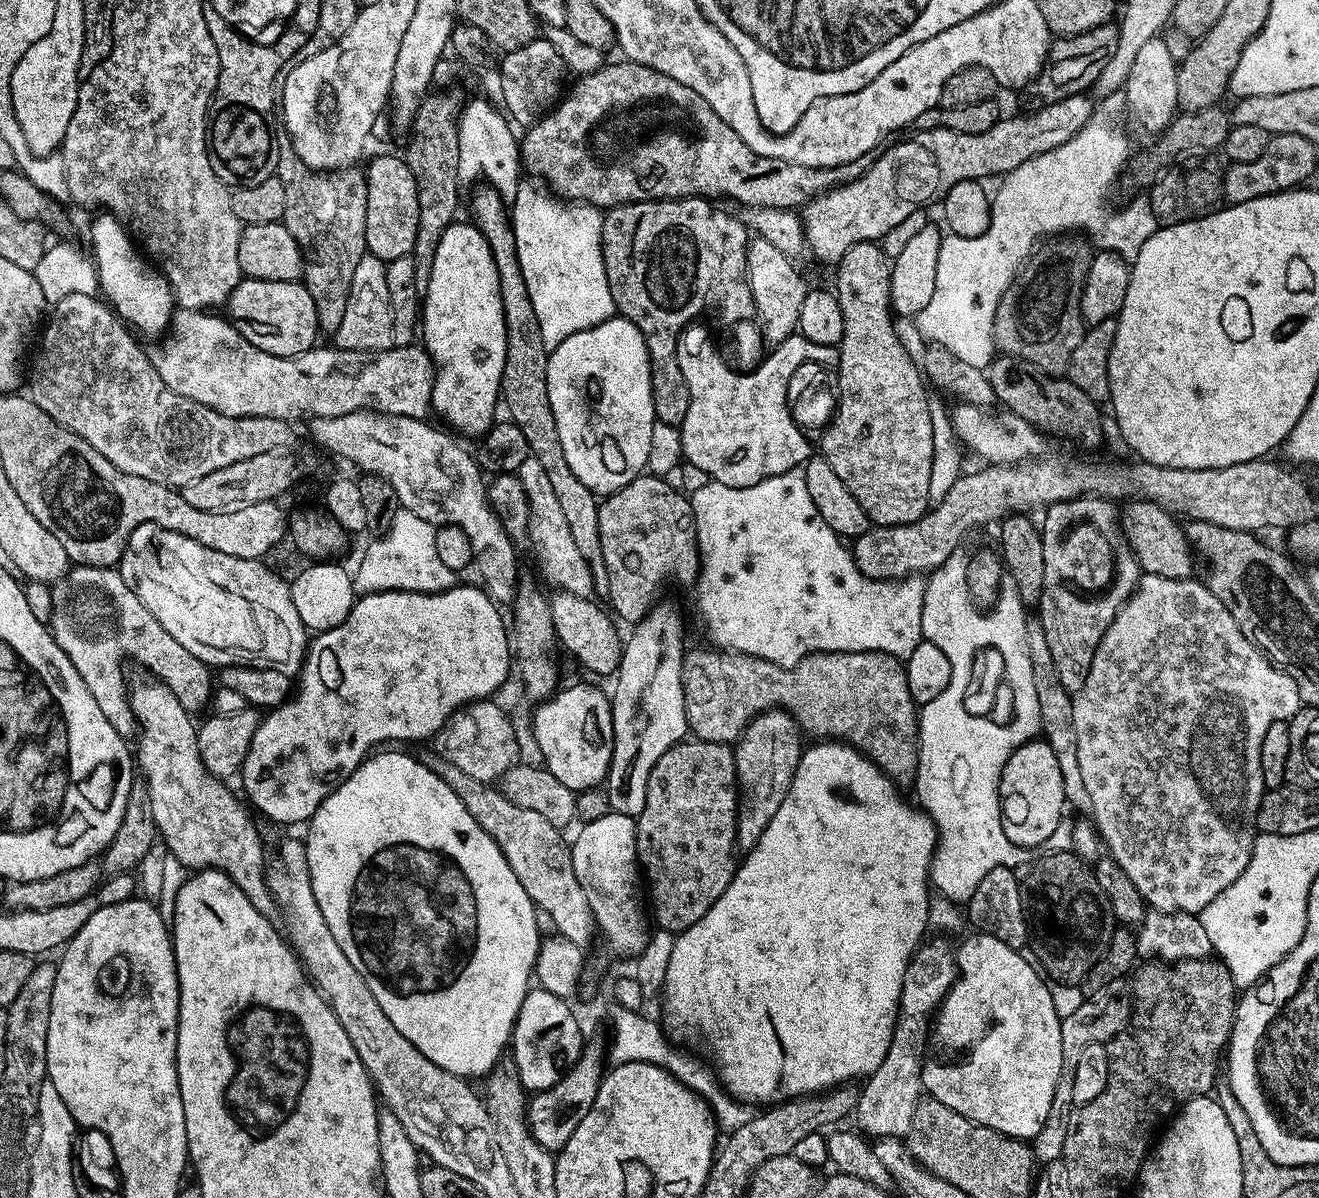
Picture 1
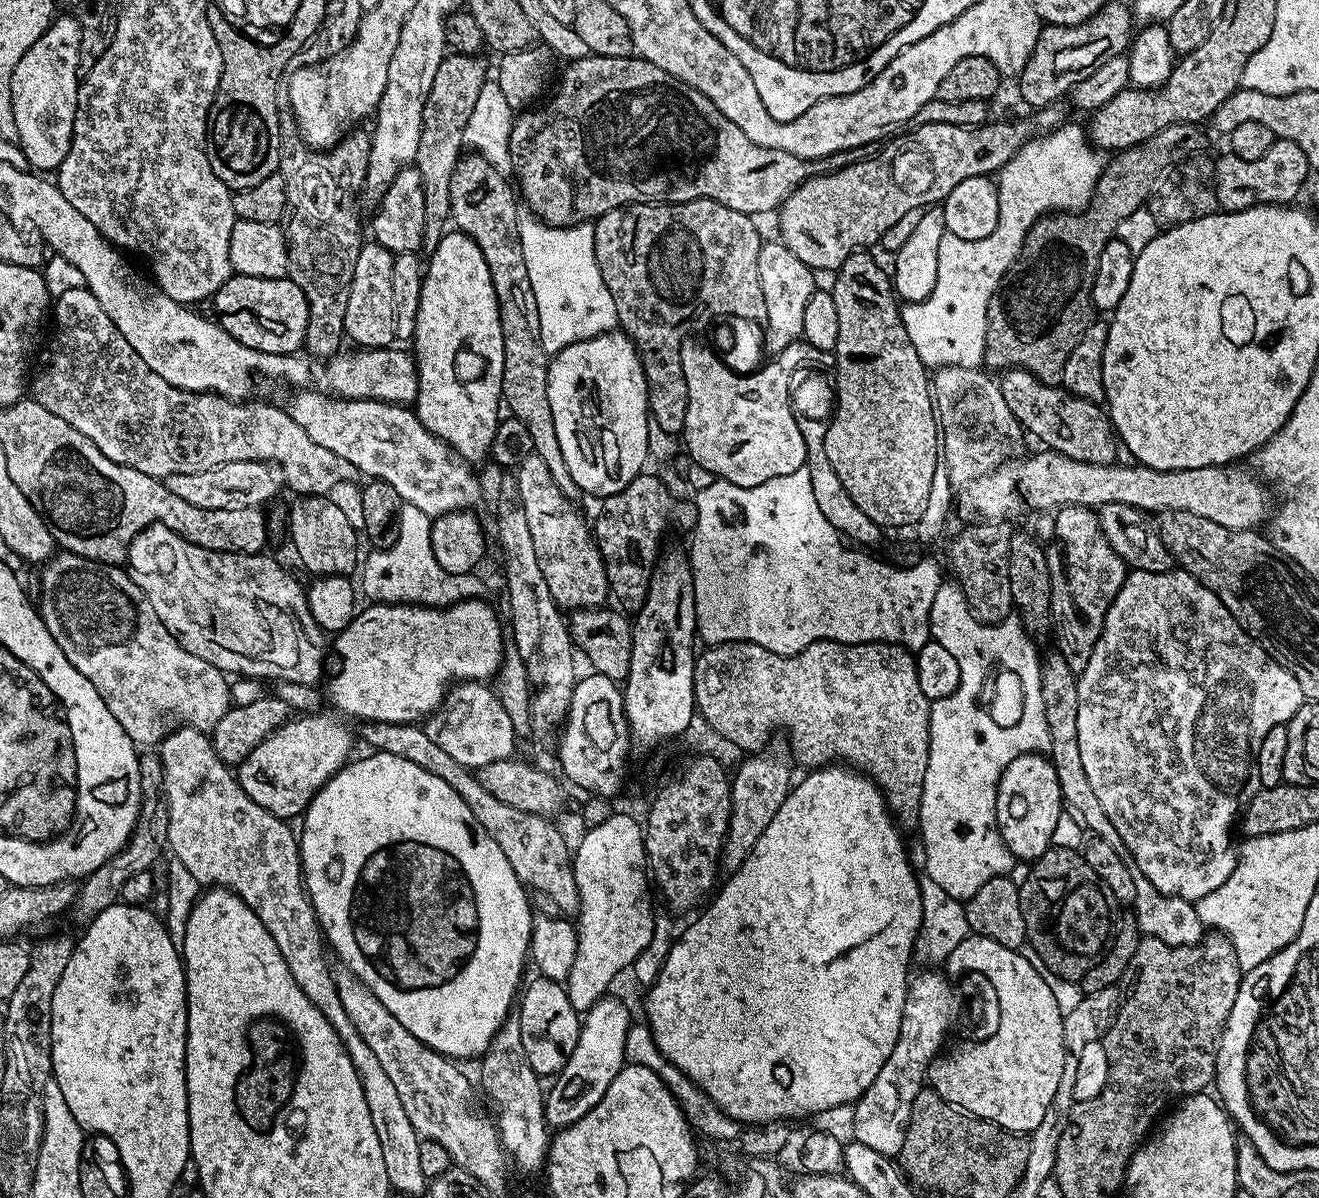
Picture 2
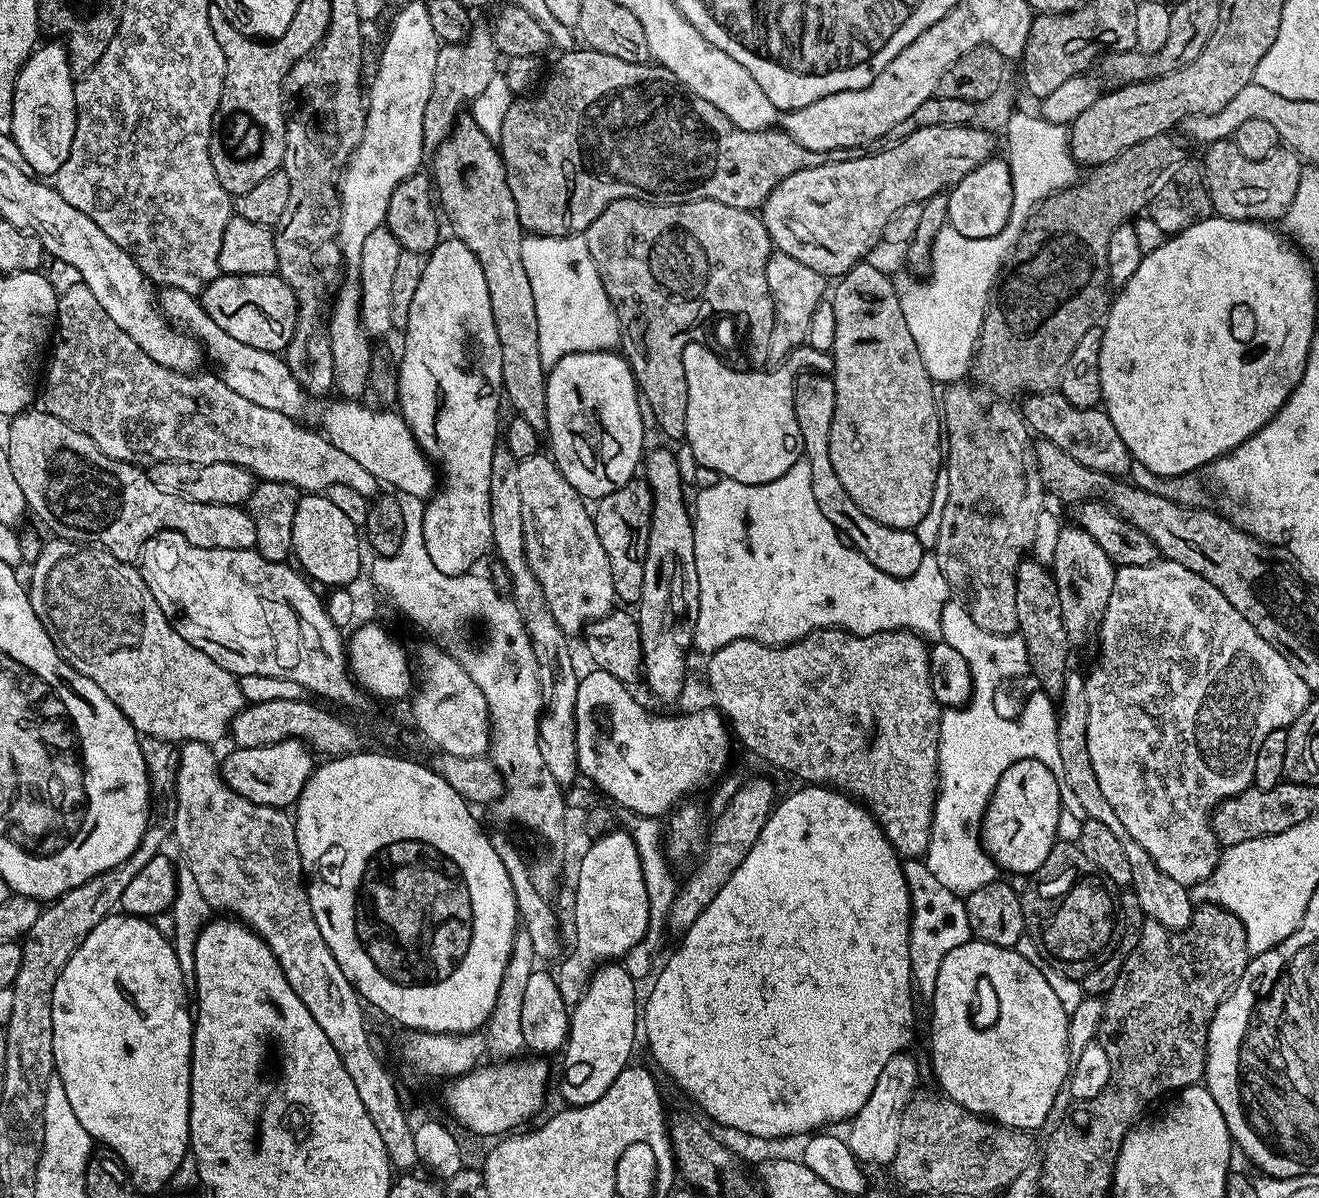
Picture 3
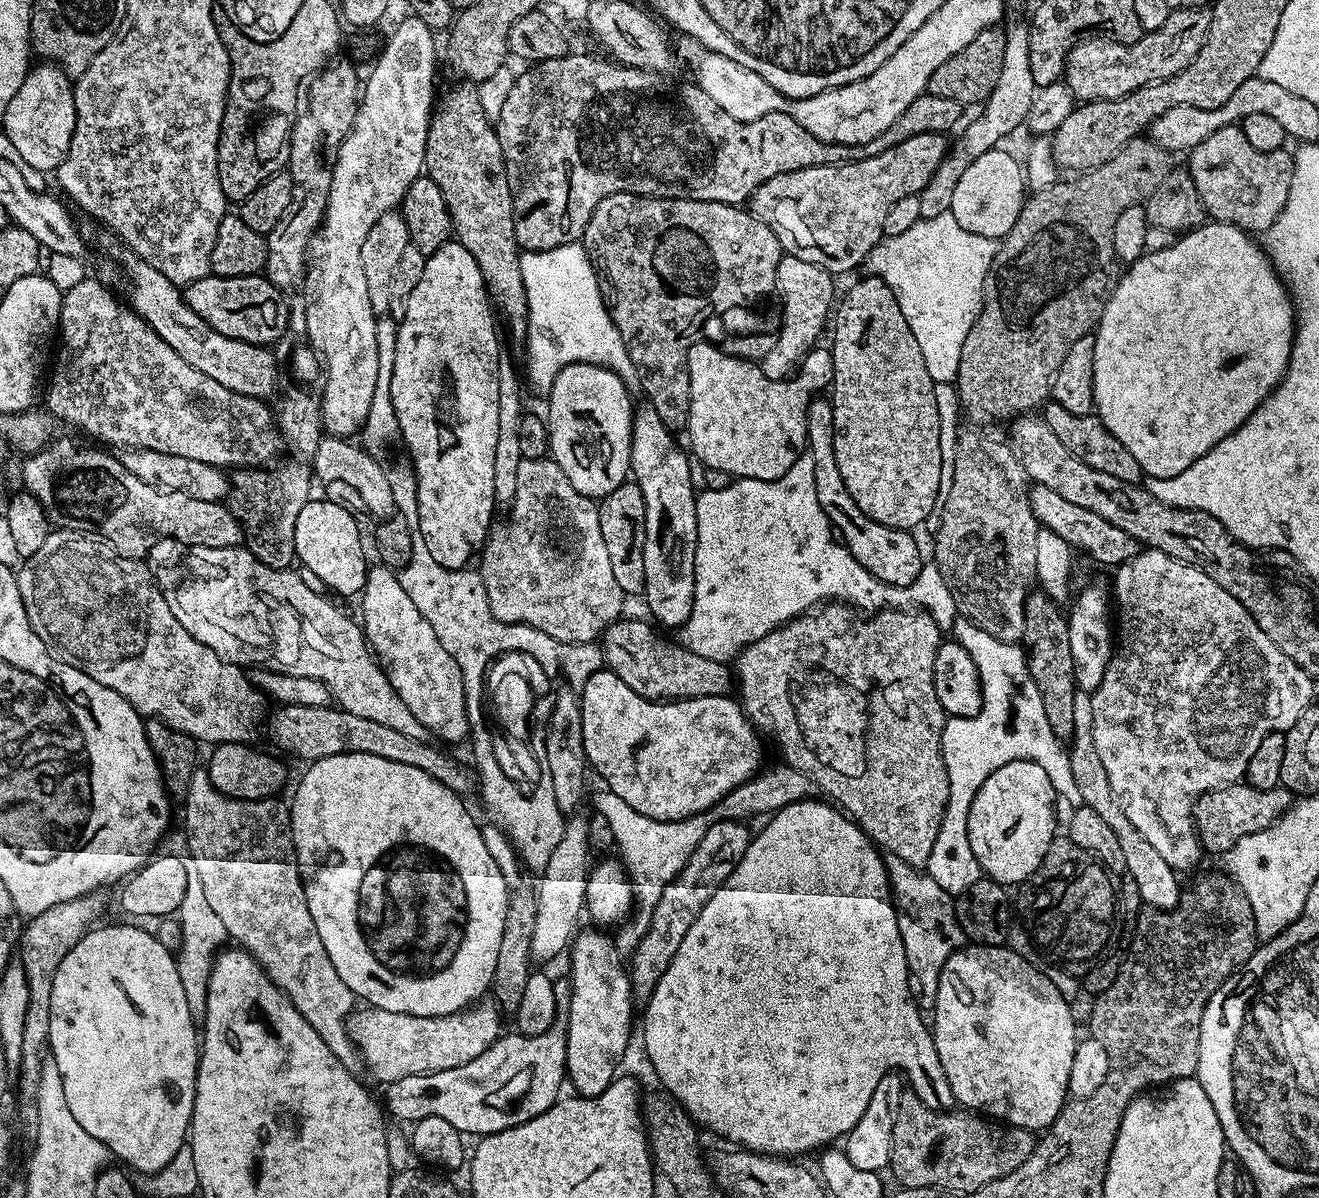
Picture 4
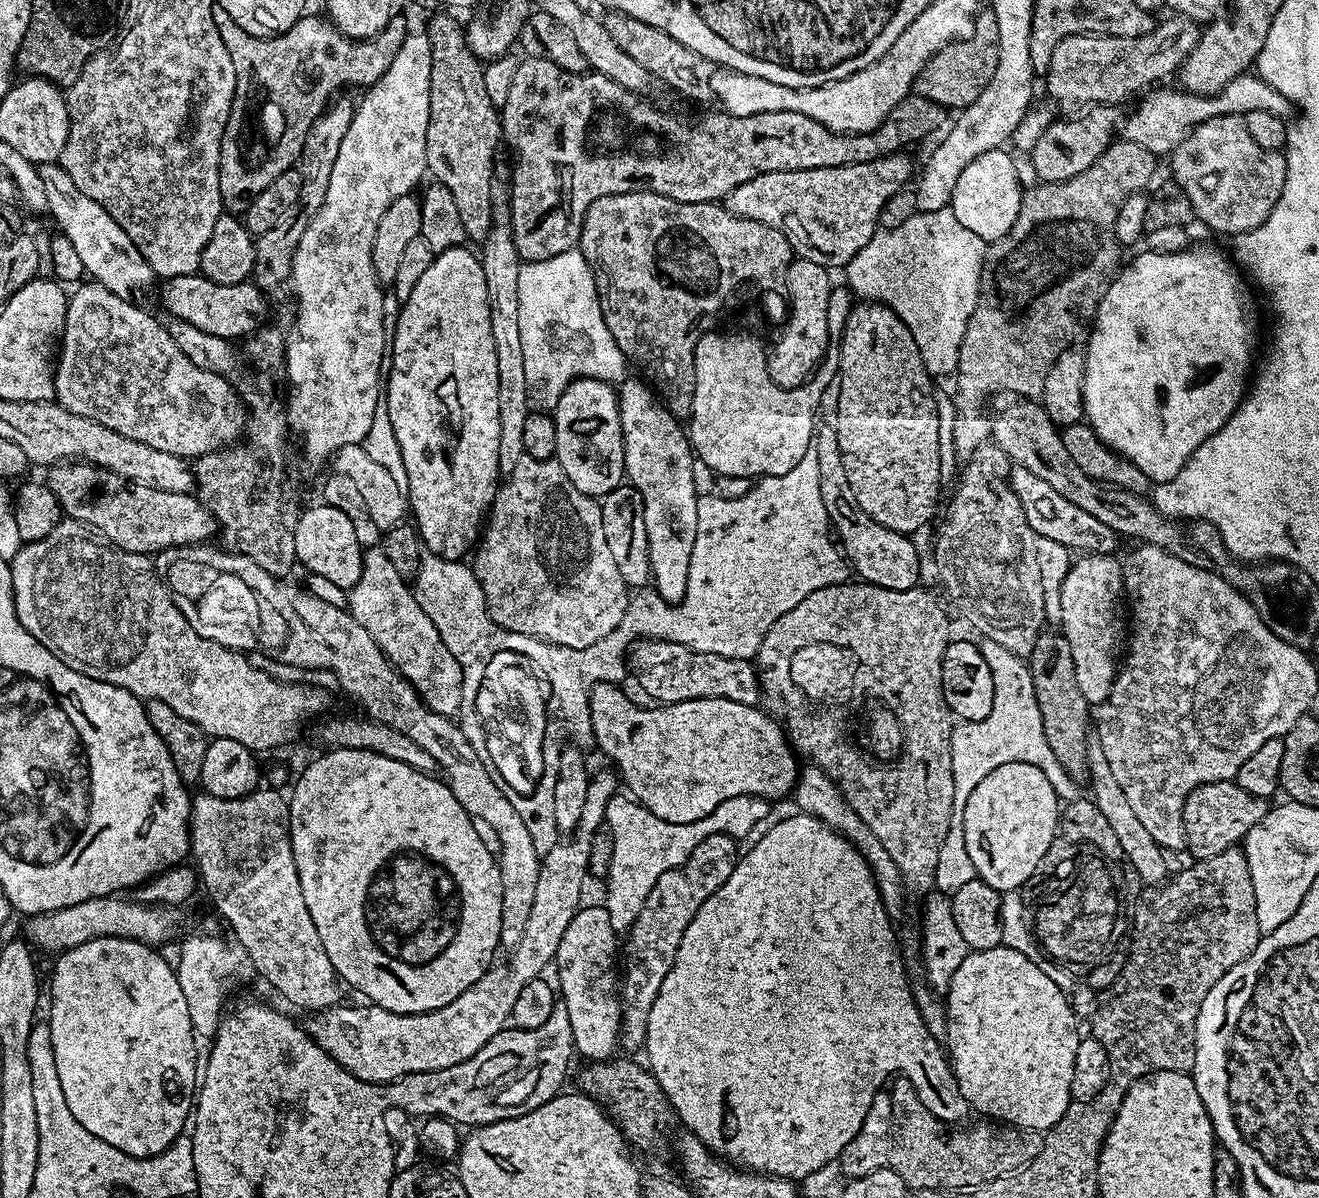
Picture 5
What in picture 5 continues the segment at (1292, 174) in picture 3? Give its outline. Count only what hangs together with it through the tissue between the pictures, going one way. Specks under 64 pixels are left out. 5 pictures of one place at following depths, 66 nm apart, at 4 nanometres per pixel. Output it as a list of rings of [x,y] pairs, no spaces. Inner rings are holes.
[[[1219,116],[1202,122],[1177,146],[1175,152],[1171,153],[1171,160],[1171,179],[1182,190],[1186,190],[1186,198],[1190,198],[1194,206],[1196,220],[1204,223],[1210,231],[1221,232],[1229,238],[1262,226],[1262,222],[1270,218],[1270,210],[1274,210],[1282,194],[1282,186],[1286,182],[1284,152],[1262,150],[1262,146],[1258,146],[1258,142],[1250,138],[1250,130],[1246,128],[1242,116]]]

